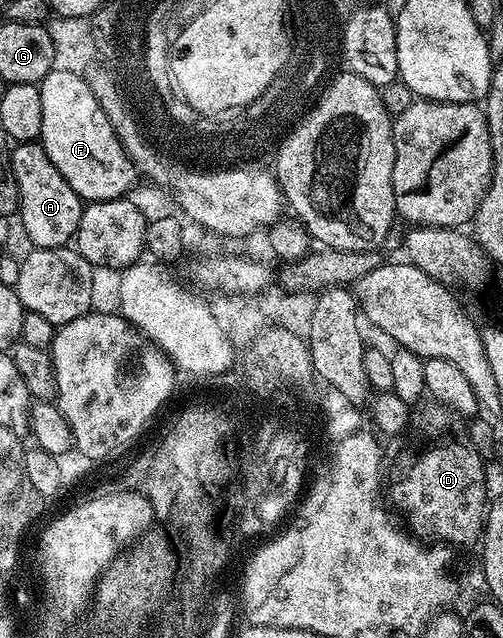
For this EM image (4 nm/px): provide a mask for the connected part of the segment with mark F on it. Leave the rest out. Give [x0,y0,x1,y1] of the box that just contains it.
[38,68,137,202]

